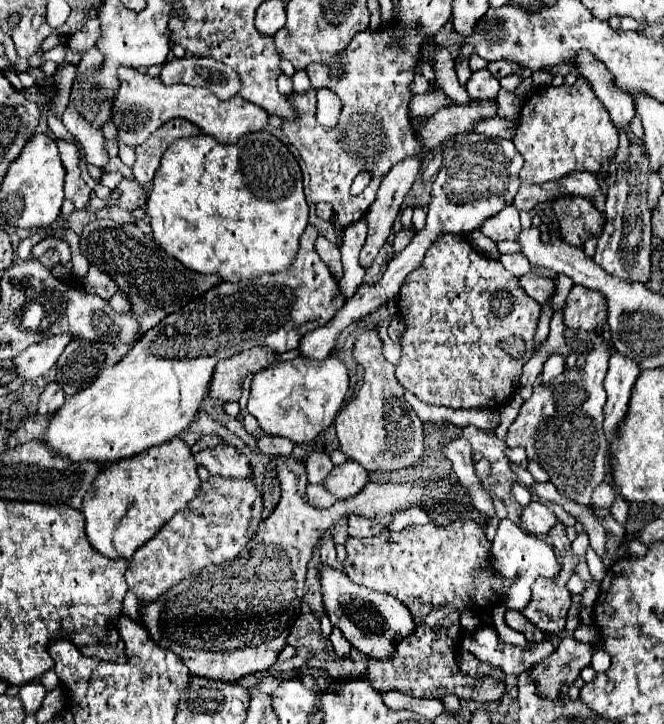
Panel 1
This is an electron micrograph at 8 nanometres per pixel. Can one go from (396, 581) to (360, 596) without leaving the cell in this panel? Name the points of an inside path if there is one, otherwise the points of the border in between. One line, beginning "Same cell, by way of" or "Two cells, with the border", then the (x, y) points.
Two cells, with the border (343, 570), (353, 583), (364, 585), (379, 593), (388, 593), (401, 601), (405, 607), (409, 608), (413, 616), (415, 628), (410, 635), (403, 638)

